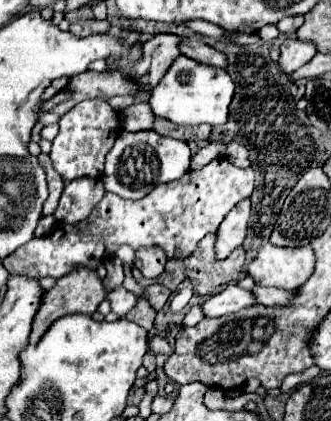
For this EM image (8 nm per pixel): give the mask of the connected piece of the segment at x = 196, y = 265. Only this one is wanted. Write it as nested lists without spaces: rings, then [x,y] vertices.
[[[216,233],[206,235],[206,237],[198,243],[198,247],[196,247],[198,259],[196,259],[196,253],[192,253],[190,257],[170,259],[170,261],[166,263],[166,287],[168,287],[170,291],[176,291],[176,289],[178,289],[178,283],[184,281],[186,277],[190,277],[194,283],[198,283],[198,295],[206,297],[206,295],[214,295],[216,291],[220,291],[220,289],[216,289],[216,287],[224,287],[224,285],[236,281],[236,279],[242,275],[242,269],[244,269],[244,263],[246,263],[246,251],[244,251],[244,247],[240,245],[238,249],[234,249],[234,251],[222,261],[222,259],[216,257],[214,241],[216,241]]]

